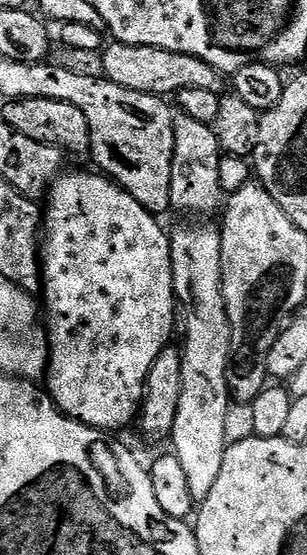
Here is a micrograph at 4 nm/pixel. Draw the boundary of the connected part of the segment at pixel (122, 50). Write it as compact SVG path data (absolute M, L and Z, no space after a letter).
M112 41L103 48L102 54L103 78L109 79L114 85L122 85L122 89L134 89L134 93L175 97L182 89L206 89L220 95L225 90L223 87L226 87L226 79L221 72L213 69L206 61L186 53L170 53L150 45L126 45Z

